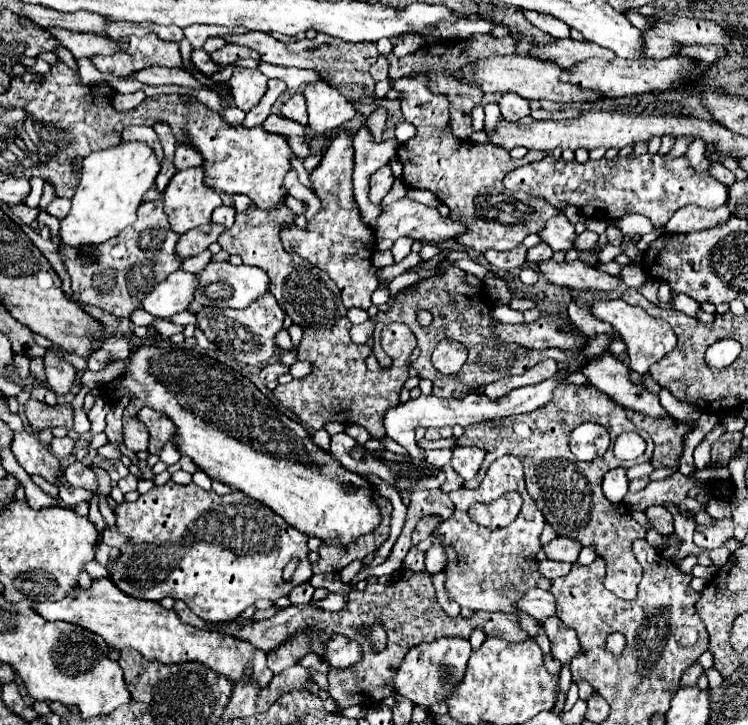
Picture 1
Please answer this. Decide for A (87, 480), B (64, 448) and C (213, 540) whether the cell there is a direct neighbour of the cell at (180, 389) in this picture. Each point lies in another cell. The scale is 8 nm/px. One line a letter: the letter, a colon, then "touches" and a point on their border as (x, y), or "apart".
A: apart
B: apart
C: touches (271, 510)

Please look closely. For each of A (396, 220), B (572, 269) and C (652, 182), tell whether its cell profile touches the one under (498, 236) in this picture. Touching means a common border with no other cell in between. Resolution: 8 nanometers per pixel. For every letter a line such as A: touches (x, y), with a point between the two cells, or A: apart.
A: touches (459, 222)
B: apart
C: touches (528, 193)

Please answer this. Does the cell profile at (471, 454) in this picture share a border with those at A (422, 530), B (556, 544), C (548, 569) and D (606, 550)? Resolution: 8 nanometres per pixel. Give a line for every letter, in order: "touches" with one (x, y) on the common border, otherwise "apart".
A: apart
B: apart
C: apart
D: touches (481, 463)

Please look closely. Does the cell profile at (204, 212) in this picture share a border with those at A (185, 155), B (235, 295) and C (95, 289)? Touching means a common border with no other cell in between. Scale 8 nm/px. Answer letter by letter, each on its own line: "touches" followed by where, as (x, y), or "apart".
A: touches (188, 168)
B: apart
C: touches (168, 220)

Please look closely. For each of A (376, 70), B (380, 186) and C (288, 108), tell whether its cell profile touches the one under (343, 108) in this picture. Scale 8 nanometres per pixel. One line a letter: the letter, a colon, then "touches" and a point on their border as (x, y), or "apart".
A: apart
B: apart
C: touches (306, 108)

